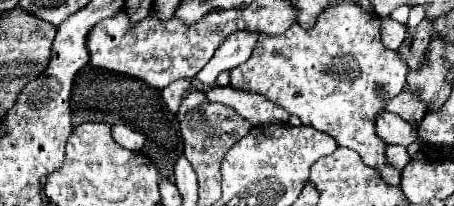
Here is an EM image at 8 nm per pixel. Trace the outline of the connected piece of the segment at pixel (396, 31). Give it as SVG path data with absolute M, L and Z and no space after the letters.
M380 17L380 35L382 35L382 45L386 49L398 49L400 43L404 41L406 27L392 17Z

